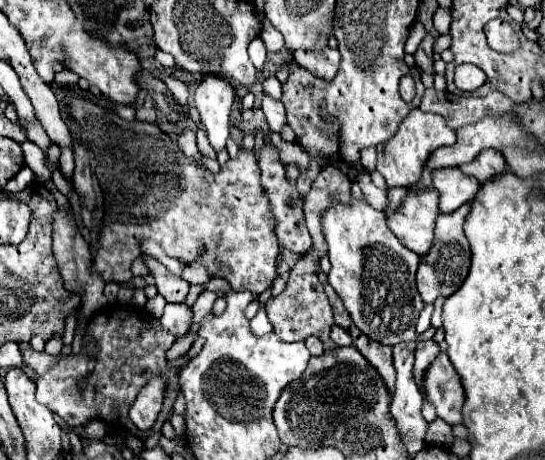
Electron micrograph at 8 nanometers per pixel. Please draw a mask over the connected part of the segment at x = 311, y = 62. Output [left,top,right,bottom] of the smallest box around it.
[293,49,341,81]

